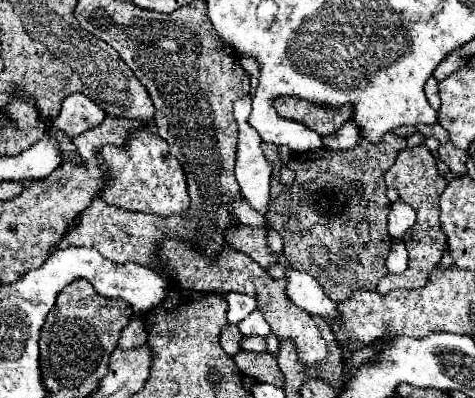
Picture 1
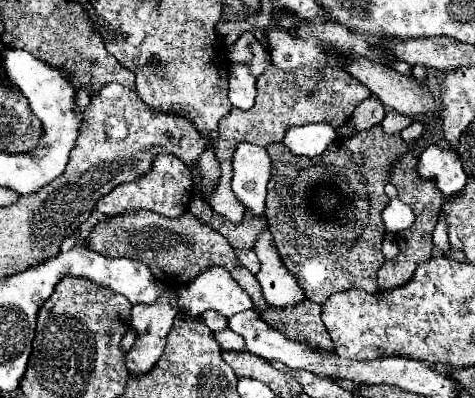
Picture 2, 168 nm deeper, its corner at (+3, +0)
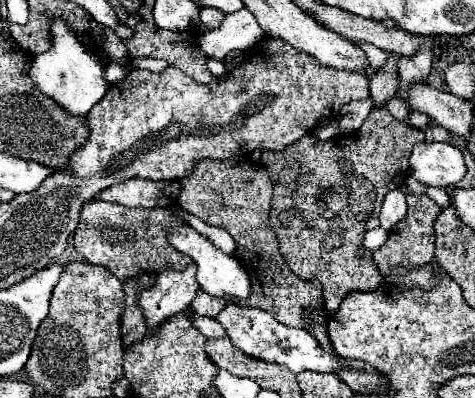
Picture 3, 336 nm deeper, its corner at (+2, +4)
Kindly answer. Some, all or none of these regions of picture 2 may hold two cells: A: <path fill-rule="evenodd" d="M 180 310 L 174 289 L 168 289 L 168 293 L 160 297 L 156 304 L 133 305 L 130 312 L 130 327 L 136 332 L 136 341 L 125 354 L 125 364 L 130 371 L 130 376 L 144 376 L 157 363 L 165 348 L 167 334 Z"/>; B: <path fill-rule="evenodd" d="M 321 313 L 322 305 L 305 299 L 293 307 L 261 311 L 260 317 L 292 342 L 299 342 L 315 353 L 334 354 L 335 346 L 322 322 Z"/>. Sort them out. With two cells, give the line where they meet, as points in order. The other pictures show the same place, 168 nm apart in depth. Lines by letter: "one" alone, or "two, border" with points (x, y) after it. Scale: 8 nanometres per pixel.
A: one
B: one

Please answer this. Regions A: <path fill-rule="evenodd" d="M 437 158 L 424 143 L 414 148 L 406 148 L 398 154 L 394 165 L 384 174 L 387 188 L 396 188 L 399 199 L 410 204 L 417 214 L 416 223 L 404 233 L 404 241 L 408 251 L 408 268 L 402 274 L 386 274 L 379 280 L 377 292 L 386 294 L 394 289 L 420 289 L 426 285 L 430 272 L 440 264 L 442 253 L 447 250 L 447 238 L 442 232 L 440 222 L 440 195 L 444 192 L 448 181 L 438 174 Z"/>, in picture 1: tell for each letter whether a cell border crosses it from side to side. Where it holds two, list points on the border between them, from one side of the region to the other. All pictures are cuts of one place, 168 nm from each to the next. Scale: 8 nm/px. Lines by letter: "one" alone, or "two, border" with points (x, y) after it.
A: one

